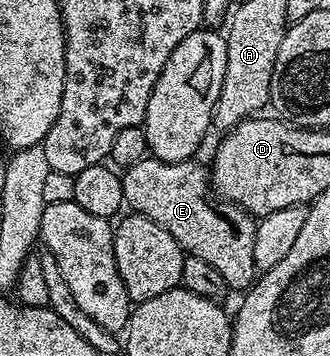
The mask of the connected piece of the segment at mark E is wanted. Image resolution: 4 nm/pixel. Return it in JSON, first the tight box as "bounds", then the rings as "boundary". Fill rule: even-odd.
{"bounds":[120,158,258,290],"boundary":[[[146,158],[135,162],[135,166],[124,169],[120,173],[121,185],[123,186],[123,198],[136,215],[151,218],[175,242],[181,247],[181,251],[186,256],[194,256],[210,266],[215,266],[219,274],[223,274],[226,285],[230,289],[241,288],[248,290],[253,287],[255,277],[258,275],[258,268],[255,266],[255,230],[257,229],[257,220],[250,216],[244,208],[238,208],[236,204],[228,202],[222,203],[221,212],[213,209],[213,204],[209,201],[209,192],[211,193],[211,176],[201,164],[197,164],[196,159],[175,162],[174,164],[164,164],[161,160]]]}

